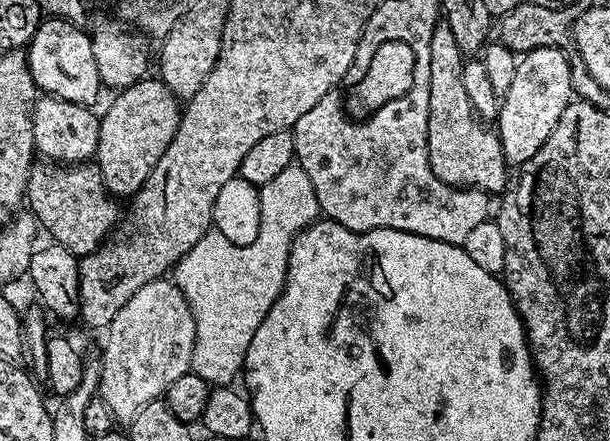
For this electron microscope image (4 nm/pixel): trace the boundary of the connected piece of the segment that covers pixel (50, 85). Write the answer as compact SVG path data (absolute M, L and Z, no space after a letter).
M47 18L40 23L26 49L29 70L40 93L56 96L65 102L94 105L101 81L97 74L97 58L93 58L93 42L80 25L68 20Z

